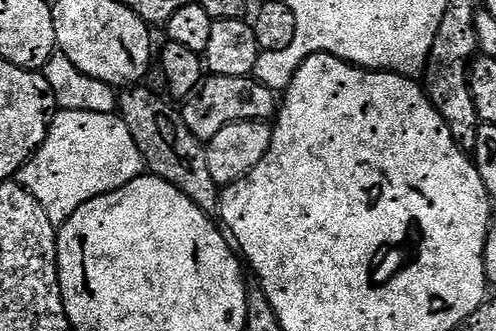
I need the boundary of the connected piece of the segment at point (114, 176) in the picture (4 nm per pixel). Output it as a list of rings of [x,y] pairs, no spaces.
[[[59,111],[51,119],[50,131],[44,145],[46,156],[39,155],[37,157],[39,160],[33,161],[34,169],[31,170],[30,177],[24,180],[25,187],[29,188],[32,195],[51,214],[74,212],[81,204],[86,204],[89,200],[96,199],[97,196],[106,196],[109,192],[116,191],[117,188],[125,189],[145,173],[142,171],[146,168],[147,157],[144,152],[144,157],[142,157],[142,152],[138,149],[139,137],[135,133],[135,137],[130,133],[131,125],[125,119],[123,119],[124,121],[117,120],[117,115],[109,112],[74,111],[78,112],[60,113],[61,111]]]

